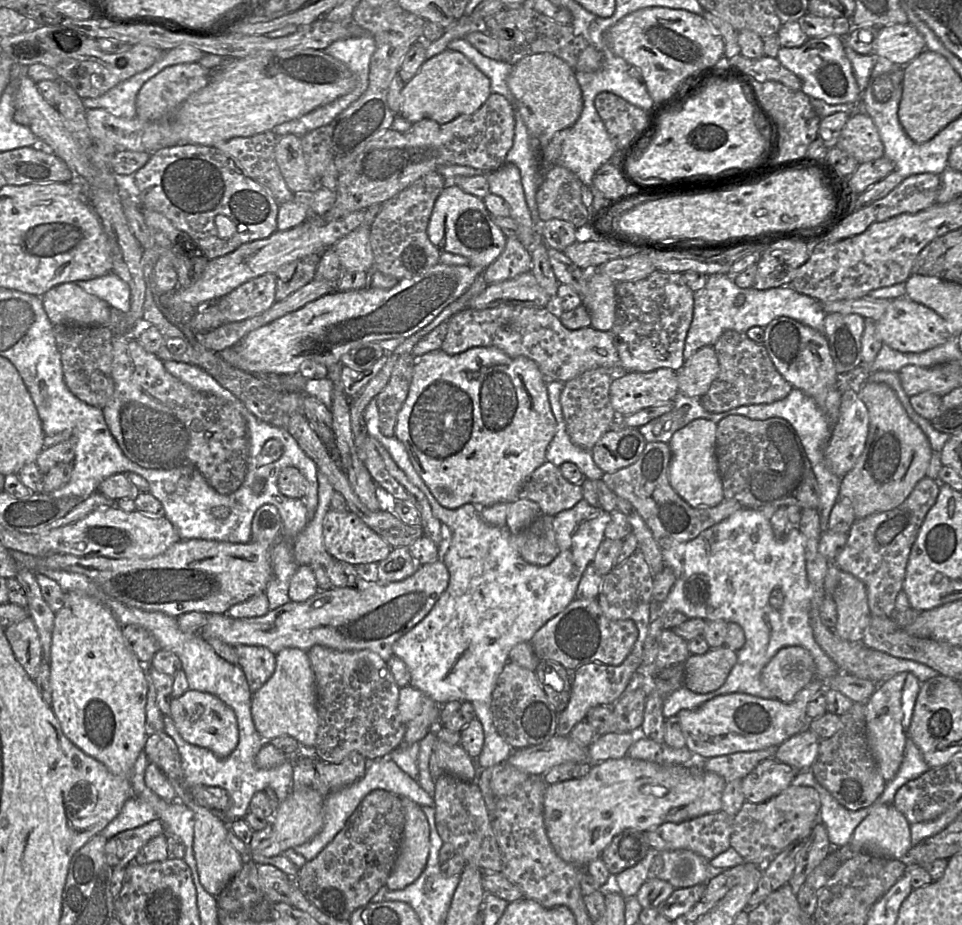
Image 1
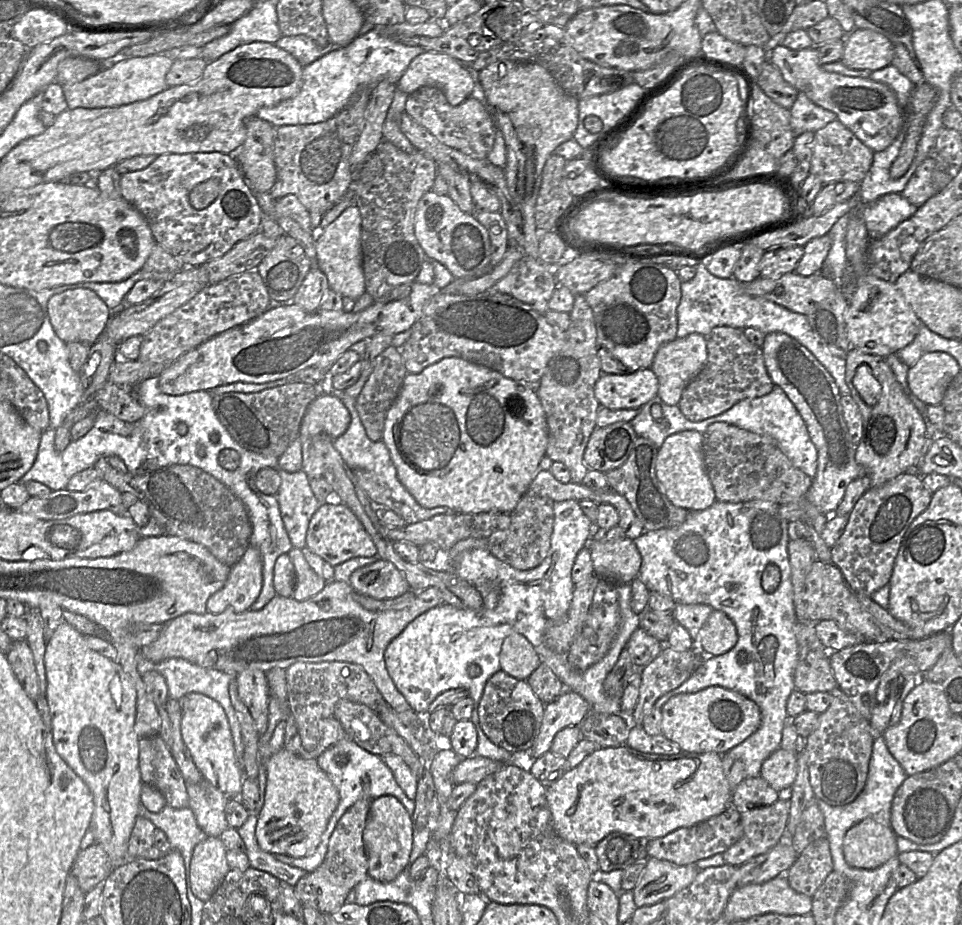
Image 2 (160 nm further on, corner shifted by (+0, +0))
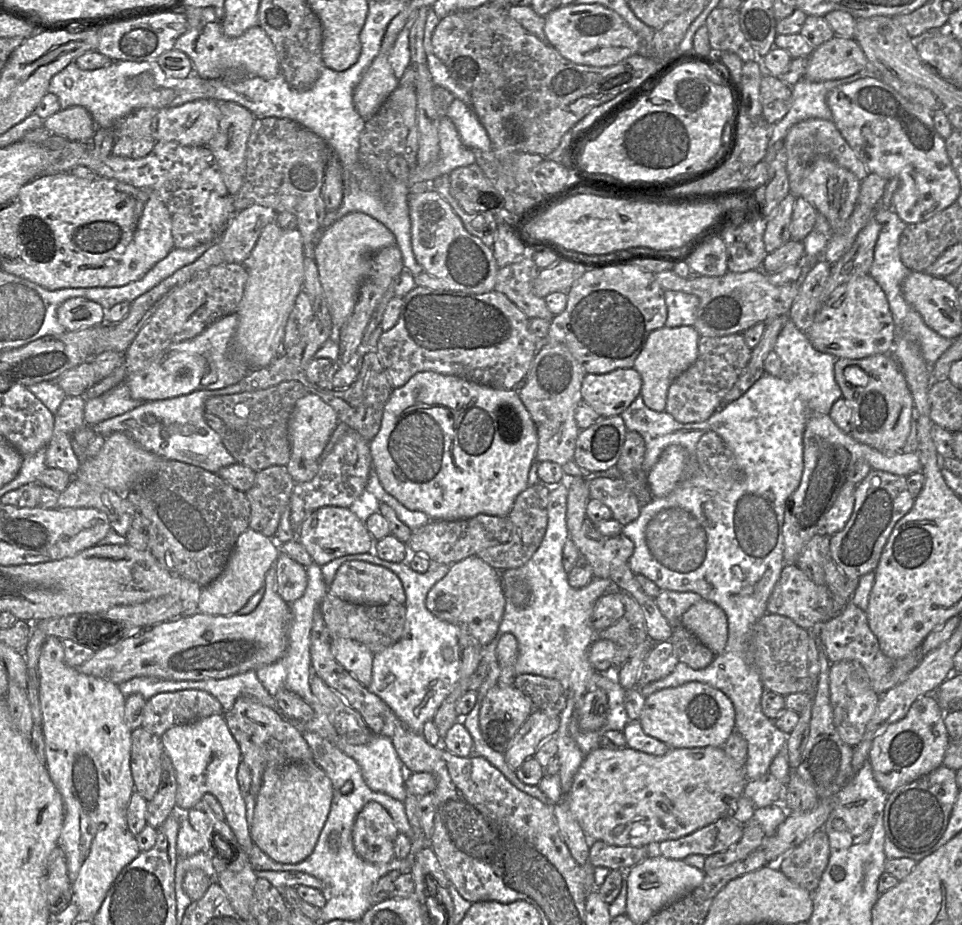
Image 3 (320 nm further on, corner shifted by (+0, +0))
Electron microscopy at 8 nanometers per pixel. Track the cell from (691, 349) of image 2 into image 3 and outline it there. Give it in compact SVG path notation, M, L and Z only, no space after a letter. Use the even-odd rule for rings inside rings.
M666 326L652 331L645 345L637 356L633 368L642 378L641 396L645 405L656 412L664 412L667 393L671 383L689 367L698 357L698 341L700 335L693 326Z

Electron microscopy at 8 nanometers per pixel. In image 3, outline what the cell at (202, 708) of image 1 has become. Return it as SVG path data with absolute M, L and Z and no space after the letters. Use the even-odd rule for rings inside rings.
M213 714L187 724L173 726L160 738L176 772L176 806L190 809L204 794L213 794L220 802L225 820L243 850L252 849L252 846L259 848L252 839L246 818L246 794L242 792L237 780L242 754L223 714Z

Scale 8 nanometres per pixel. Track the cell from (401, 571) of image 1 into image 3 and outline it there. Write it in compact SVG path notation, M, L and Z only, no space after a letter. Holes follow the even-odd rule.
M360 560L344 562L328 587L331 593L355 604L405 604L400 578L390 569Z

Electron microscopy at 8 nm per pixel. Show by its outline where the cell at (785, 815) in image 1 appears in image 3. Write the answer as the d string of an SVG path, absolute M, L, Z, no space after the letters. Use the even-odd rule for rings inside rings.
M751 819L743 825L743 833L737 843L722 852L705 857L704 873L746 858L751 852L762 846L765 838L759 824Z

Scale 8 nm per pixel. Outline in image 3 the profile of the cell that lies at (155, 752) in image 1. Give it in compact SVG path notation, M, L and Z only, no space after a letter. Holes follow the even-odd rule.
M143 726L132 730L130 766L135 790L147 801L156 793L162 772L161 738Z

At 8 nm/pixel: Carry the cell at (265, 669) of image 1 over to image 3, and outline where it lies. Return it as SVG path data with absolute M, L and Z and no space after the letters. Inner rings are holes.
M239 696L233 707L229 711L222 712L222 714L240 747L242 760L251 770L251 785L249 792L246 794L258 795L267 764L287 764L313 760L313 753L298 726L253 697Z

